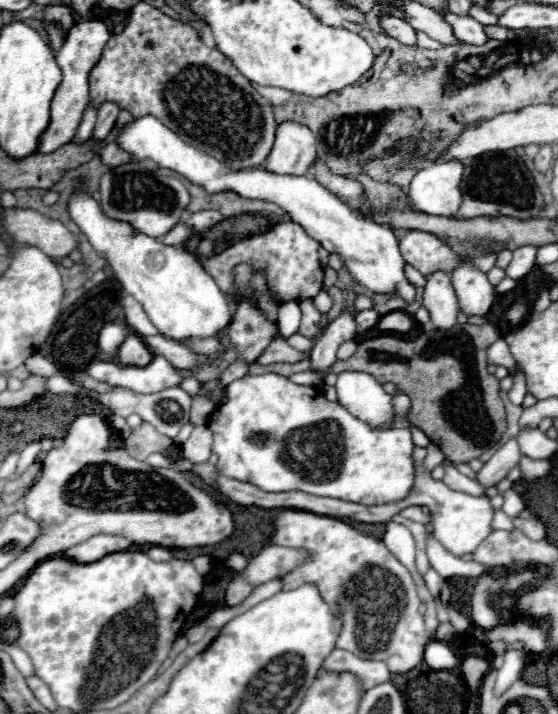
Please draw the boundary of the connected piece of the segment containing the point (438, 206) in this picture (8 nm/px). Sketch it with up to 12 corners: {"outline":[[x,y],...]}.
{"outline":[[436,160],[416,172],[408,204],[452,216],[462,164]]}

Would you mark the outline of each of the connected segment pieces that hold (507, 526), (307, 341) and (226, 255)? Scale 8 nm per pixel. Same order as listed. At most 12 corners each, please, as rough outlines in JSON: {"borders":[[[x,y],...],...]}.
{"borders":[[[494,512],[494,530],[514,530],[512,520],[502,512]],[[320,330],[316,336],[308,338],[300,332],[292,334],[292,346],[296,350],[308,352],[314,340],[320,336]],[[296,222],[240,240],[204,266],[236,294],[232,266],[266,270],[280,302],[314,298],[320,244]]]}

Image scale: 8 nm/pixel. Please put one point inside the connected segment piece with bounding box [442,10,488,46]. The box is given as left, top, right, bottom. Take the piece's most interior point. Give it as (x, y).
(466, 29)

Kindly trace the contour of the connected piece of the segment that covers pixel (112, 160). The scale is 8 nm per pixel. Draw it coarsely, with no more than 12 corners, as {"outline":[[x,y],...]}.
{"outline":[[108,144],[102,154],[102,162],[118,166],[130,162],[124,150],[116,150],[116,144]]}

